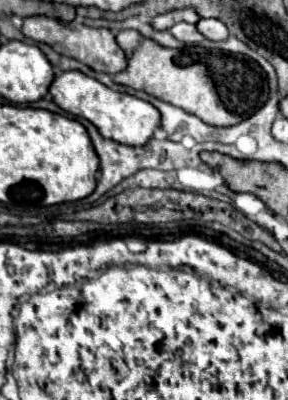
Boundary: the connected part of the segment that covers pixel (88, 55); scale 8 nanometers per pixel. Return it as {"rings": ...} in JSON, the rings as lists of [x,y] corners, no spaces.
{"rings":[[[27,17],[23,19],[23,27],[21,27],[23,35],[39,41],[39,43],[47,43],[51,45],[59,55],[65,57],[73,57],[77,61],[81,61],[83,65],[91,67],[93,71],[101,71],[101,73],[109,73],[109,75],[117,75],[119,71],[123,71],[127,67],[127,59],[125,53],[121,51],[121,47],[115,41],[115,35],[109,29],[93,29],[93,27],[85,27],[79,25],[79,29],[71,29],[69,25],[55,21],[51,17]]]}

